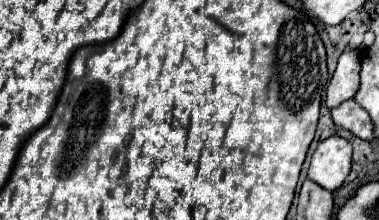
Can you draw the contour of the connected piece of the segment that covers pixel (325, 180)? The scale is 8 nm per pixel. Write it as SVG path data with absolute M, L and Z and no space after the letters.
M330 136L322 140L312 154L308 178L322 188L334 192L342 186L352 166L352 144L342 136Z

